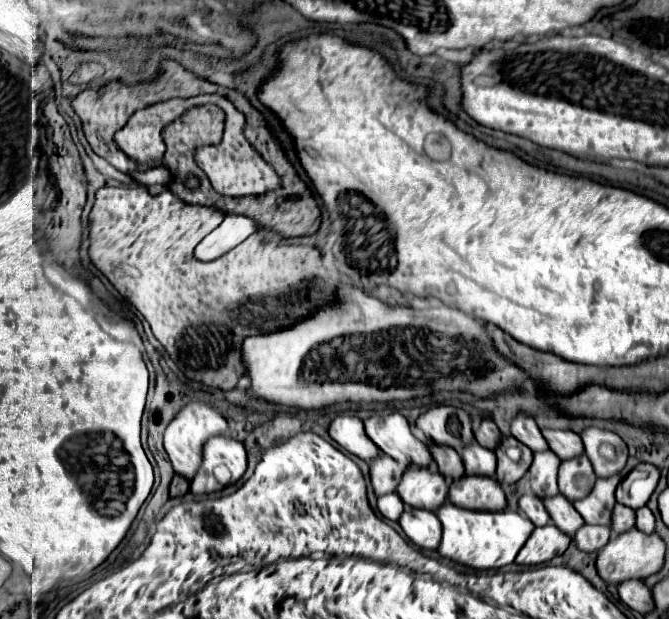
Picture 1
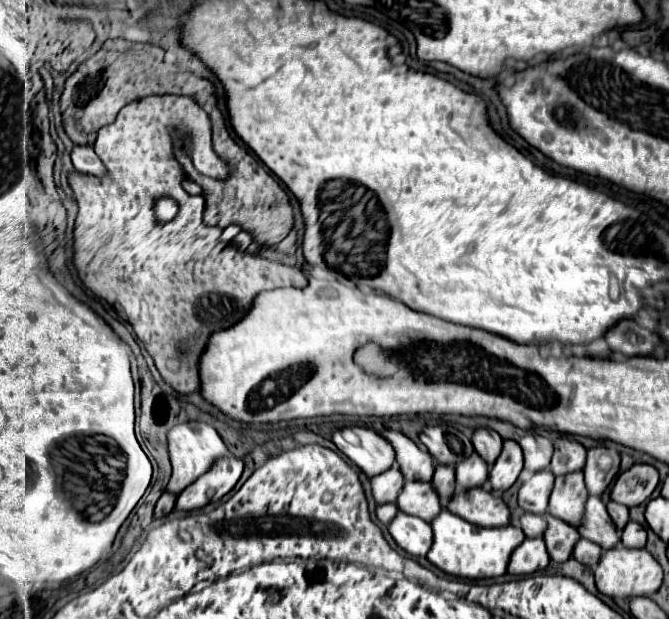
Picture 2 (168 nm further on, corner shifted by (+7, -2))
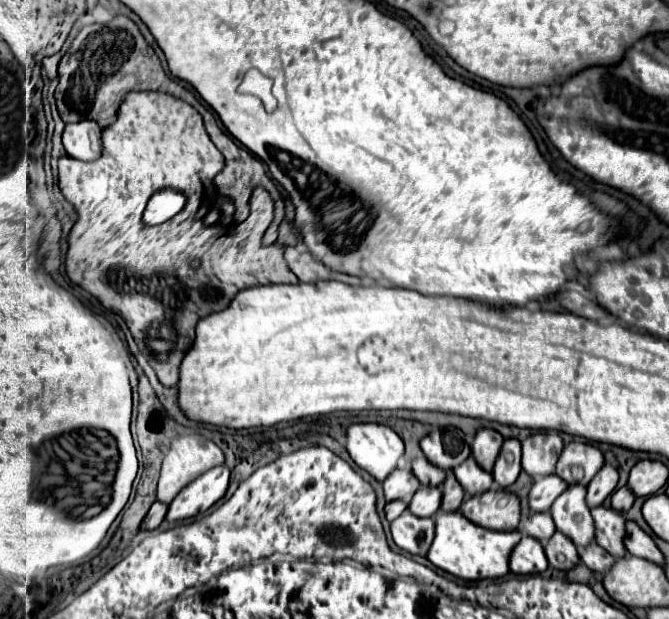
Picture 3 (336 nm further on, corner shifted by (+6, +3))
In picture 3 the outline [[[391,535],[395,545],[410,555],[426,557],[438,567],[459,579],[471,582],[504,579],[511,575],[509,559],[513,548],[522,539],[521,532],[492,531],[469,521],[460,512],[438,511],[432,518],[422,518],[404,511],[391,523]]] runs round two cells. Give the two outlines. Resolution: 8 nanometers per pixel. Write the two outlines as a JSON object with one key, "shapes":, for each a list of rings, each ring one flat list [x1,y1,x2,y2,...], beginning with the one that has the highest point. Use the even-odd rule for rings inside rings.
{"shapes":[[[406,510,390,526,392,539,399,549,410,555,428,555,436,531,433,517,417,517]],[[438,511,433,517,436,525,433,544,426,558,438,567,459,579,471,582,504,579,511,575,509,559,513,548,522,539,521,532,492,531,469,521,460,512]]]}

